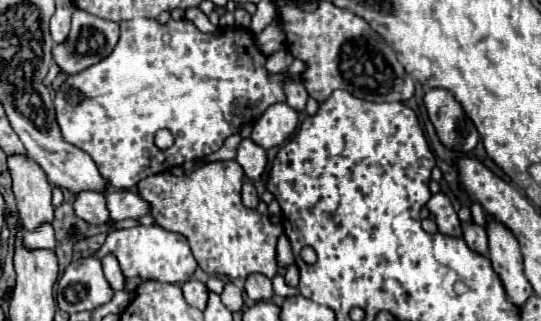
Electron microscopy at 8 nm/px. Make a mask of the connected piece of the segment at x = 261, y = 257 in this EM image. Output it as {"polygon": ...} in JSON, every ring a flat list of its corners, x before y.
{"polygon":[[214,161,196,167,190,175,176,177,172,173,158,173,146,177,138,183,140,197,150,205,150,215,154,217,156,225,166,231,180,233,188,239,194,259,202,267,204,273,210,277,224,277,224,279,246,279,250,273,262,273,268,279,276,275,276,239,282,233,280,225,272,225,268,217,260,215,254,209,248,209,240,201,244,171,238,167,236,161]]}

